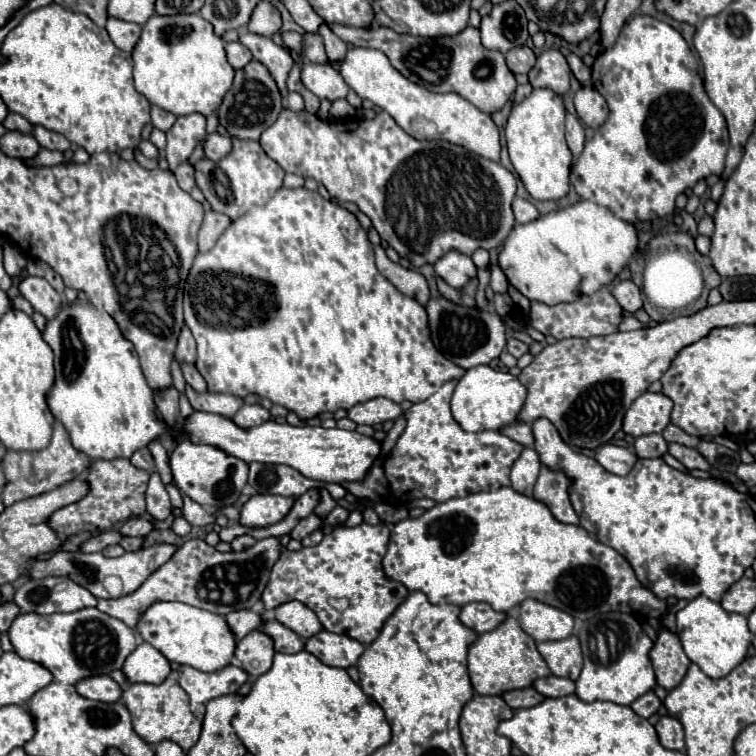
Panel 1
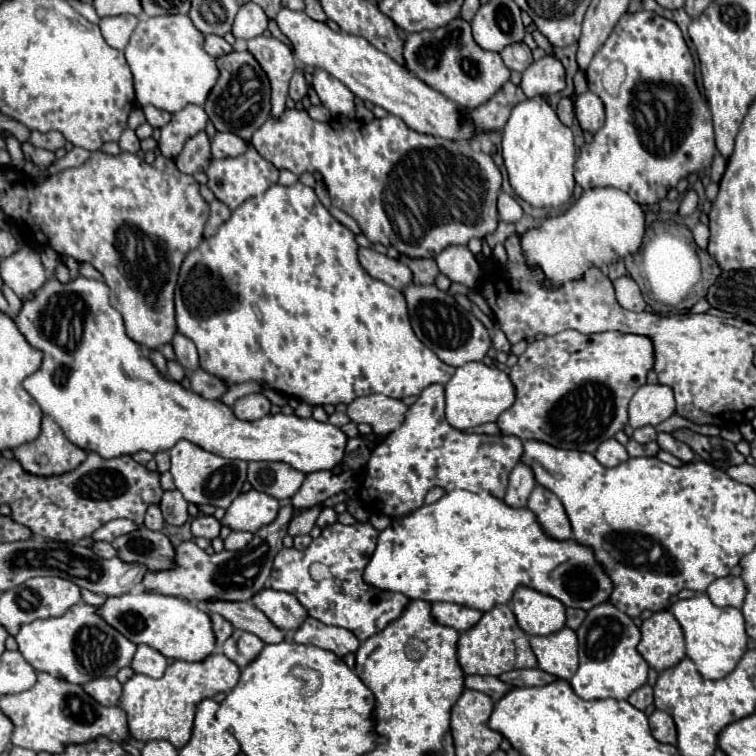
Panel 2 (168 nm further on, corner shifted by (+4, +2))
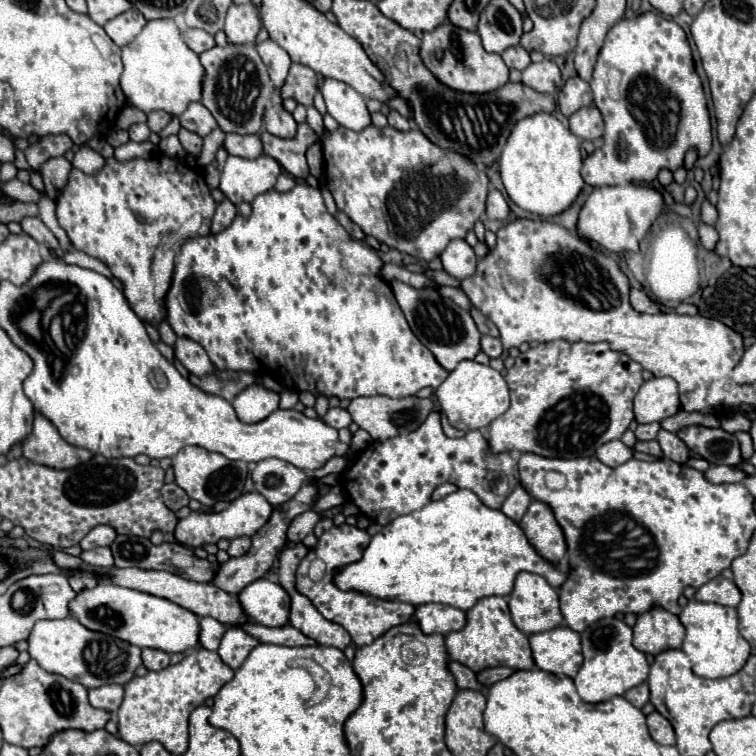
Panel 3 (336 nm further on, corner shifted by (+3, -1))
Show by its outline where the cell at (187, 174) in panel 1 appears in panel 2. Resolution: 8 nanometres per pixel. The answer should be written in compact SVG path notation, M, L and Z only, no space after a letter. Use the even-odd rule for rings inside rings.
M205 131L187 139L187 143L183 145L183 151L175 159L177 169L187 175L195 171L205 171L209 163L211 163L211 151L209 151L209 139Z

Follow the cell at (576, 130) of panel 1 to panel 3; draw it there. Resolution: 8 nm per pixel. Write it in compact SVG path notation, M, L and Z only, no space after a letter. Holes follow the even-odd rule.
M570 78L560 94L558 94L558 108L560 112L568 118L572 116L576 110L580 110L582 106L588 106L592 104L592 90L590 90L590 84L584 82L582 78Z

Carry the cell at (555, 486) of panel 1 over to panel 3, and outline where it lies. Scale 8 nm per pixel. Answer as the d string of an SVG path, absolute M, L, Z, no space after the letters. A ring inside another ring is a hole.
M532 500L528 512L520 520L530 544L538 550L542 558L558 564L566 554L566 540L554 512L540 500Z

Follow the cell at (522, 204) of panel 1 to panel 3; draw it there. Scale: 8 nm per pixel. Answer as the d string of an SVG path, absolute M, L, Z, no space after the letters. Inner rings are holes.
M490 188L490 192L488 192L486 216L492 218L492 220L506 220L510 216L508 202L506 202L506 198L496 188Z

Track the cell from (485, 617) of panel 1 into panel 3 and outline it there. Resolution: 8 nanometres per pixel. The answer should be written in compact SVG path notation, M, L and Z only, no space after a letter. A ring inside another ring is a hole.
M422 604L412 616L424 634L450 634L466 626L466 612L446 606L446 604Z

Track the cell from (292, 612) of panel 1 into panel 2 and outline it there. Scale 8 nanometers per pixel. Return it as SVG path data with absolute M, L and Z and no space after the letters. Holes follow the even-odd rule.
M263 589L253 599L253 605L263 611L269 621L279 627L281 631L295 631L305 621L307 613L303 605L299 605L297 597L287 591L275 591L275 589Z

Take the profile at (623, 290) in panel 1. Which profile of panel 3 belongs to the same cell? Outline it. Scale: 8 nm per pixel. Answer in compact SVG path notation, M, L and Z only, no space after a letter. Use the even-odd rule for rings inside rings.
M630 290L630 306L636 310L636 312L646 312L646 314L656 314L660 312L660 306L656 302L652 302L646 292L642 290Z

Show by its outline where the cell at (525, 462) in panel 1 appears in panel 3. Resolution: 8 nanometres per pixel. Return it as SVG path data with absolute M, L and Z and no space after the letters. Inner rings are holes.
M518 484L510 494L508 494L508 498L504 500L504 504L502 504L502 512L508 516L508 518L514 518L516 522L520 522L522 520L522 516L524 516L524 512L528 510L528 504L532 502L532 496L528 494L528 490L522 486L522 484Z

